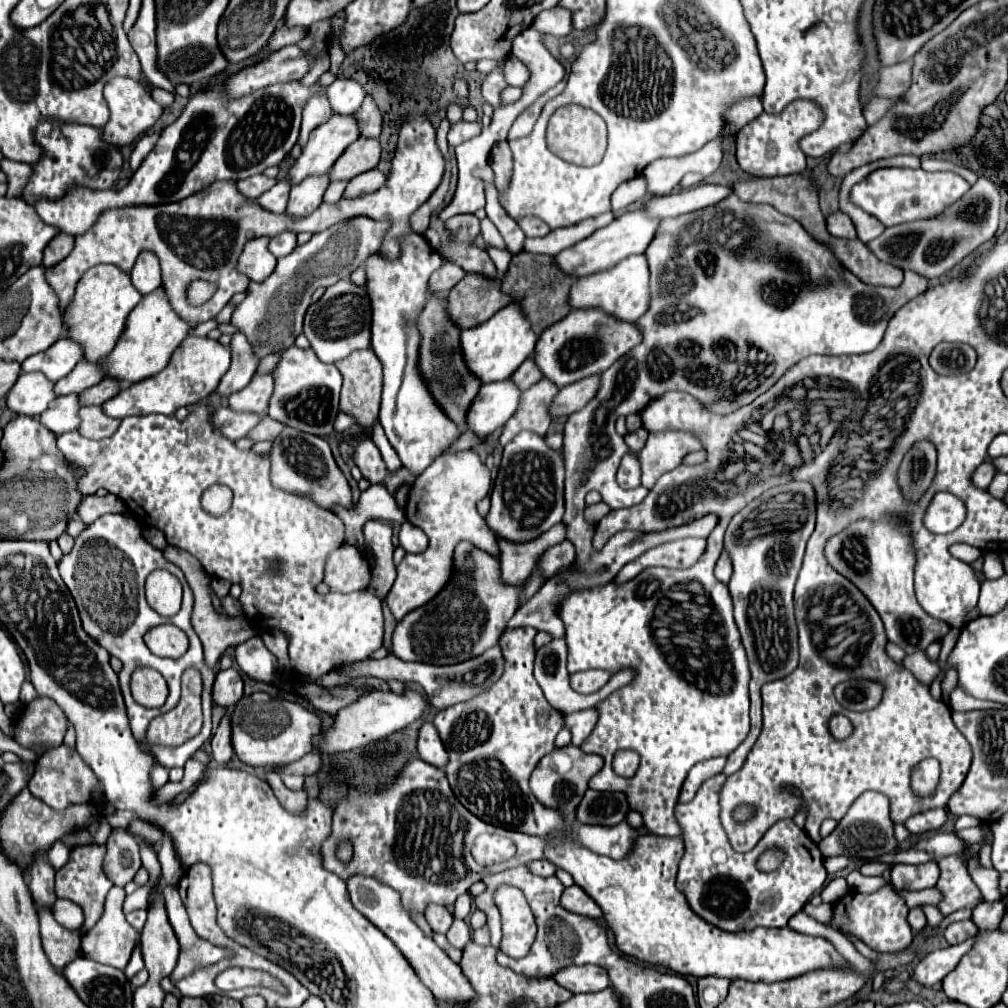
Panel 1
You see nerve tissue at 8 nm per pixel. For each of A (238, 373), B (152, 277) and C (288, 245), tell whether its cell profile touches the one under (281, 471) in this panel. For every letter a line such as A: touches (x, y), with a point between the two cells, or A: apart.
A: apart
B: apart
C: apart

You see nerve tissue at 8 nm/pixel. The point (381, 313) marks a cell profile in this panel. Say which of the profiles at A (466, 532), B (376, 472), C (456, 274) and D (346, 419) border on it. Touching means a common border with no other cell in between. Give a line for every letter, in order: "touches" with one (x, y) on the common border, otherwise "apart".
A: touches (430, 465)
B: touches (408, 472)
C: touches (430, 277)
D: apart

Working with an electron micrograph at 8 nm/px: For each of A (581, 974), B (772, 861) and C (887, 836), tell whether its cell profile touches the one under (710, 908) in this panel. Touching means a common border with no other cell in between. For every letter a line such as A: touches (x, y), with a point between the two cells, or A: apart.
A: apart
B: touches (762, 856)
C: touches (820, 851)

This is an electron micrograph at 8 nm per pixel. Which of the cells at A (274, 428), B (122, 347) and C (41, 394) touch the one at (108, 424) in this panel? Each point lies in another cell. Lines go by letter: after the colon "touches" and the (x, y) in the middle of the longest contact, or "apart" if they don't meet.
A: apart
B: apart
C: apart

